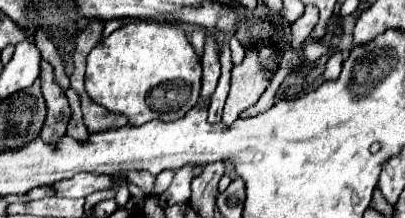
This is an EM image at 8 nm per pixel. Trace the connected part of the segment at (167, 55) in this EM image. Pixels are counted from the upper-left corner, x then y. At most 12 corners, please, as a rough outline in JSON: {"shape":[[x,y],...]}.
{"shape":[[131,20],[87,58],[85,90],[131,126],[199,102],[179,24]]}

